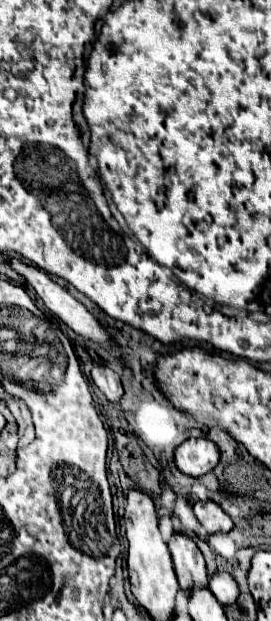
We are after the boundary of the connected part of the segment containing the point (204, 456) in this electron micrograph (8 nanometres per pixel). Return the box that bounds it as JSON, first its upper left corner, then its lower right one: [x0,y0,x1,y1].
[173,439,219,477]

